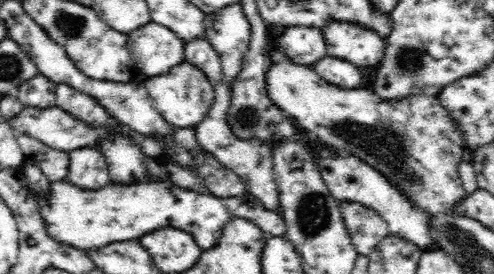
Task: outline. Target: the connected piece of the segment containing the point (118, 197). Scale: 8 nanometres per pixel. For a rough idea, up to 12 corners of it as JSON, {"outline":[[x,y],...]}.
{"outline":[[171,181],[34,194],[48,236],[83,252],[165,227],[201,249],[232,218],[284,237],[248,191],[221,198]]}

